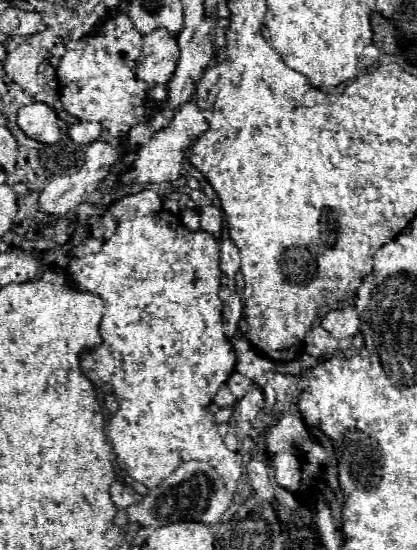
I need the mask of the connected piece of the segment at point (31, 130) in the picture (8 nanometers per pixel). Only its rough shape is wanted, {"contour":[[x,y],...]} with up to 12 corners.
{"contour":[[28,102],[18,110],[18,128],[34,142],[60,140],[52,108]]}

